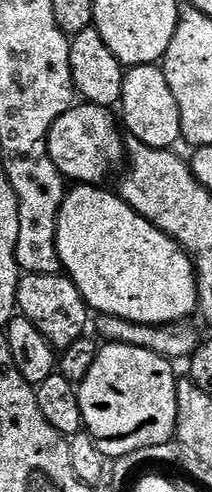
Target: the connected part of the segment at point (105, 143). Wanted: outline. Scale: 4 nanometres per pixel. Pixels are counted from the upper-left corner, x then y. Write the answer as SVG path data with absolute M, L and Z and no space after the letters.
M74 104L50 128L48 151L50 160L58 172L72 184L100 184L112 170L112 162L123 163L126 158L126 142L118 129L118 122L112 119L113 111L106 106Z

